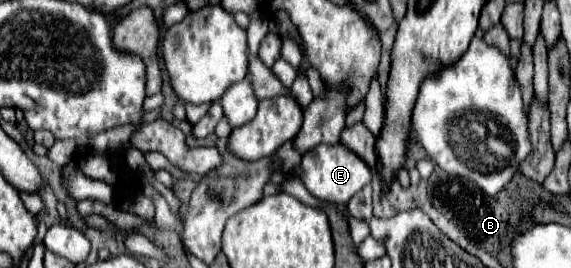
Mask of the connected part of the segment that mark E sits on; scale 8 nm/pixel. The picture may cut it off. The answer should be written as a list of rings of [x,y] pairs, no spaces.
[[[320,144],[312,152],[302,156],[302,162],[296,168],[296,176],[304,182],[306,190],[314,198],[332,202],[332,204],[348,204],[348,200],[370,182],[372,172],[364,164],[364,160],[360,160],[352,150],[344,148],[342,144],[336,144],[336,146]]]

